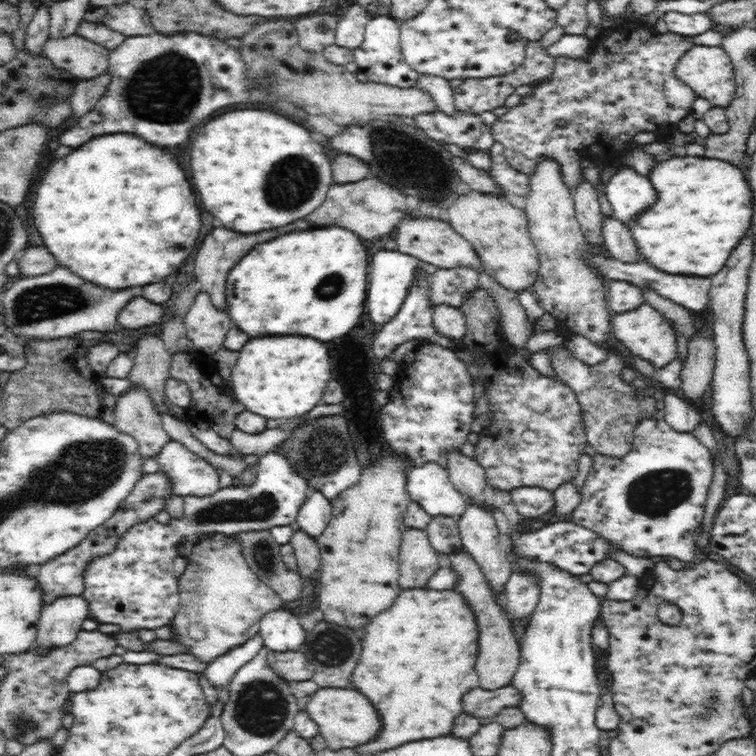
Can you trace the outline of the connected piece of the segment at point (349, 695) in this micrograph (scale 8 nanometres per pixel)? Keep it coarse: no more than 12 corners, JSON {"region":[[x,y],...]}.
{"region":[[319,688],[305,711],[332,750],[354,749],[382,722],[358,690]]}

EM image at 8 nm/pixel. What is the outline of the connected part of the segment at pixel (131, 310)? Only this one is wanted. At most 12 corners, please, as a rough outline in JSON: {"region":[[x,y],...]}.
{"region":[[134,298],[117,316],[119,327],[160,323],[164,308]]}

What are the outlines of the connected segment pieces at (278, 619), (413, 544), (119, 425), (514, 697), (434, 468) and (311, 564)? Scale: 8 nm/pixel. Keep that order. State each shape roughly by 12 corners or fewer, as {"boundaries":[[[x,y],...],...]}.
{"boundaries":[[[283,607],[262,616],[267,649],[296,652],[307,632]],[[407,528],[399,587],[426,589],[440,570],[427,531]],[[133,385],[113,408],[114,427],[155,457],[171,439],[144,387]],[[511,684],[476,688],[462,696],[462,711],[489,721],[521,694]],[[411,467],[410,500],[433,517],[458,519],[470,504],[447,469]],[[299,529],[289,543],[298,574],[321,570],[316,539]]]}

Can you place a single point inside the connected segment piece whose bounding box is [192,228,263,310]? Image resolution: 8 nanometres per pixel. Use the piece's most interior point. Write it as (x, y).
(220, 251)

